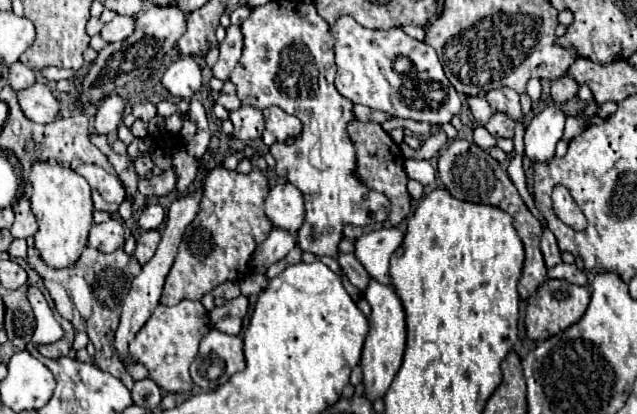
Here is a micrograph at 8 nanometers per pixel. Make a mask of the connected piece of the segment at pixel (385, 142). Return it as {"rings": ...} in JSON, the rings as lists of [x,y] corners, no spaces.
{"rings":[[[352,122],[352,138],[356,144],[356,158],[358,158],[358,176],[362,178],[362,182],[372,188],[378,190],[382,194],[386,194],[386,198],[392,202],[392,214],[390,220],[386,222],[388,228],[398,226],[408,214],[410,214],[410,194],[406,190],[406,182],[408,176],[404,172],[404,154],[400,150],[400,146],[390,138],[390,134],[386,134],[380,124],[374,122]]]}

